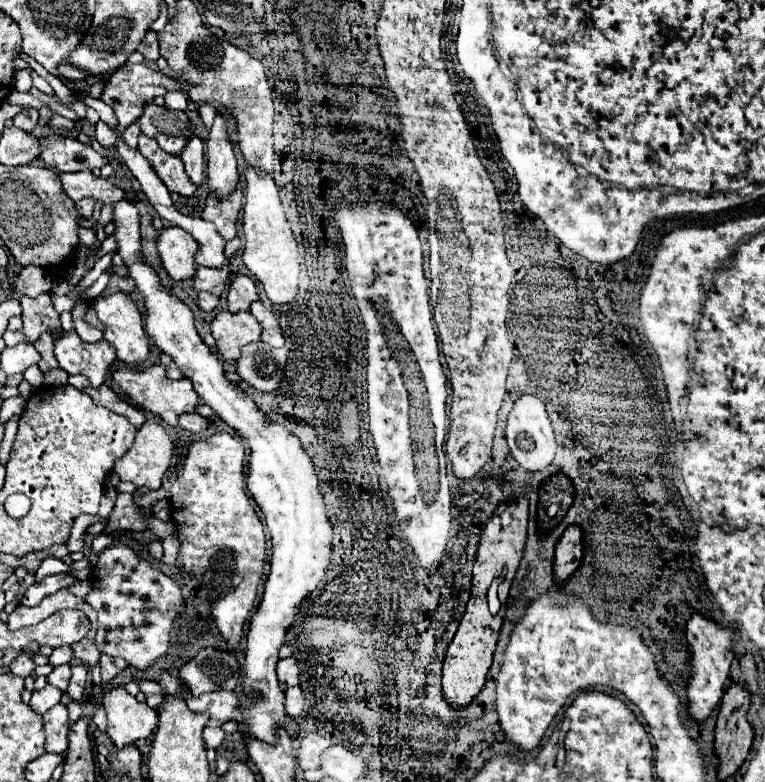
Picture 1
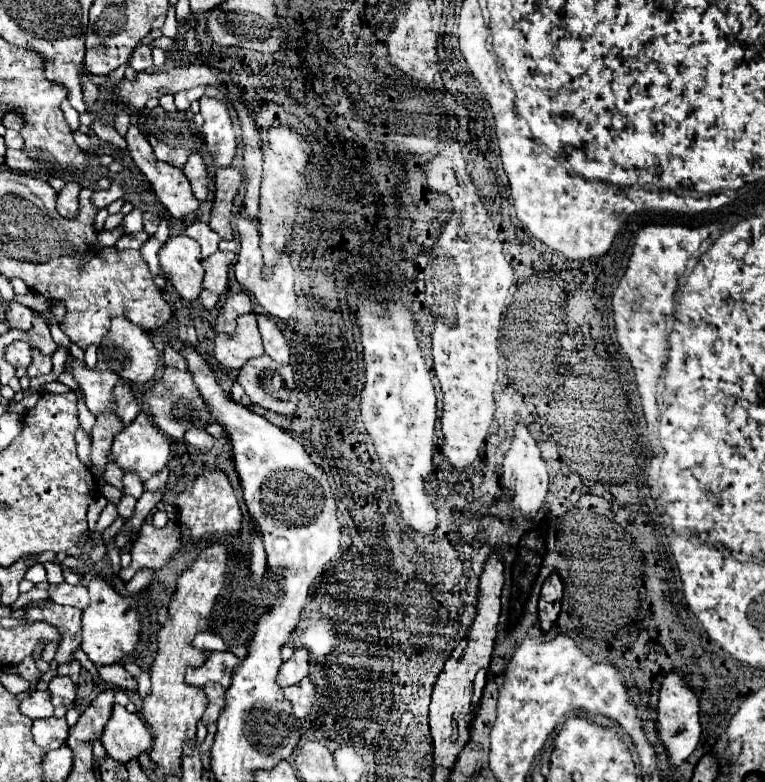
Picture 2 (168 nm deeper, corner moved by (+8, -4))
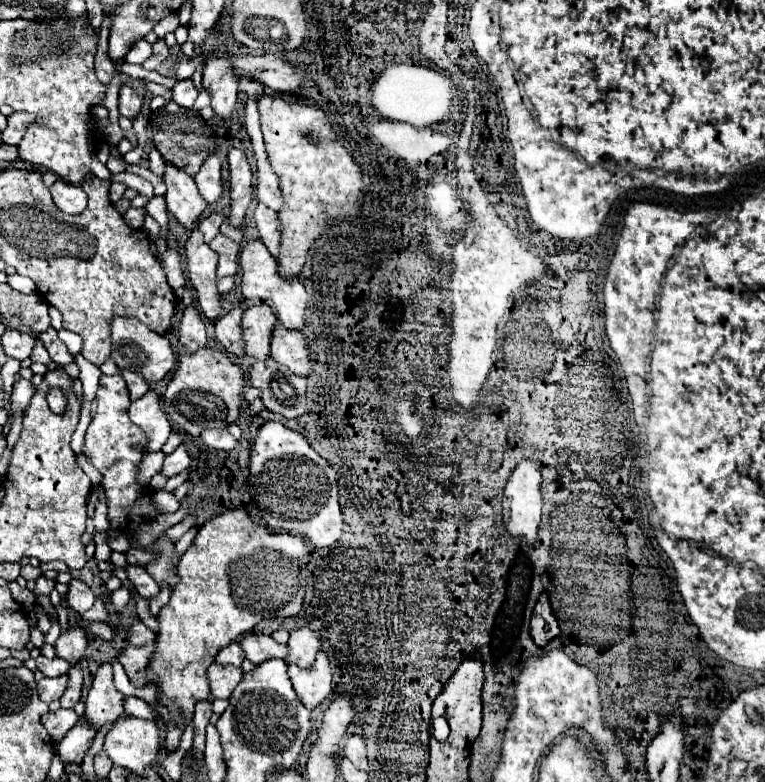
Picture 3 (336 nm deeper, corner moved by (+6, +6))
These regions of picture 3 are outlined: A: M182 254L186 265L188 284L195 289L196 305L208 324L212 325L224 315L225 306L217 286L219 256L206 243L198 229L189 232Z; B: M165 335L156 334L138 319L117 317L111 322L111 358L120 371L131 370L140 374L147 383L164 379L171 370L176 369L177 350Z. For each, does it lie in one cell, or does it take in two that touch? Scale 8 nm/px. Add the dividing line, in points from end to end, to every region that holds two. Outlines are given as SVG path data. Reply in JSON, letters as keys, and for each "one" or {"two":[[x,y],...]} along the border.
{"A":"one","B":"one"}

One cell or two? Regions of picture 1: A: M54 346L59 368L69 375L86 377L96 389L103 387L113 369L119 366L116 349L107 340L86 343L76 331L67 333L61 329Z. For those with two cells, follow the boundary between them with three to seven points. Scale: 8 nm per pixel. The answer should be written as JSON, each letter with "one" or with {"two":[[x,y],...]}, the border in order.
{"A":"one"}

